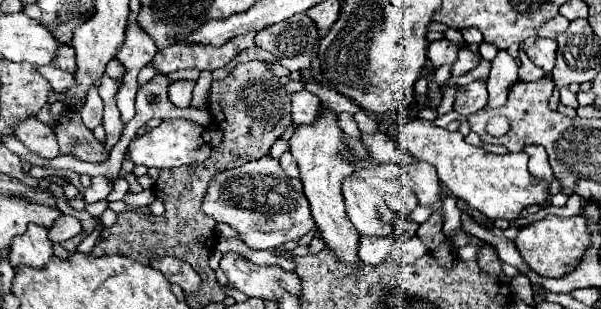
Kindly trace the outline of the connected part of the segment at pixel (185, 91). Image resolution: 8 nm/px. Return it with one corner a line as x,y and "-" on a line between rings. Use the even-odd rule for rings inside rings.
177,80
169,86
169,100
179,106
179,108
187,108
193,96
193,88
195,88
195,80

